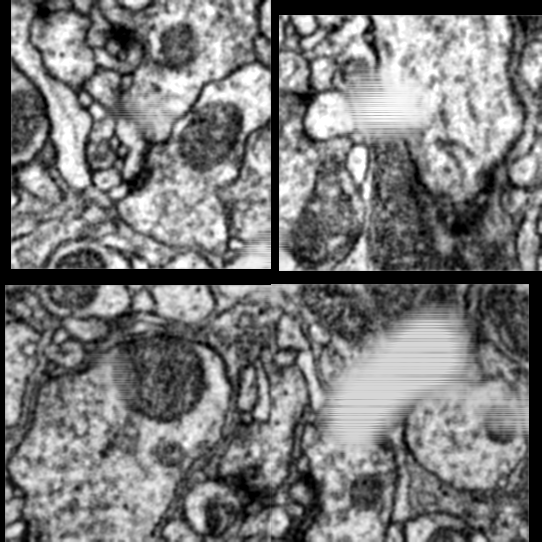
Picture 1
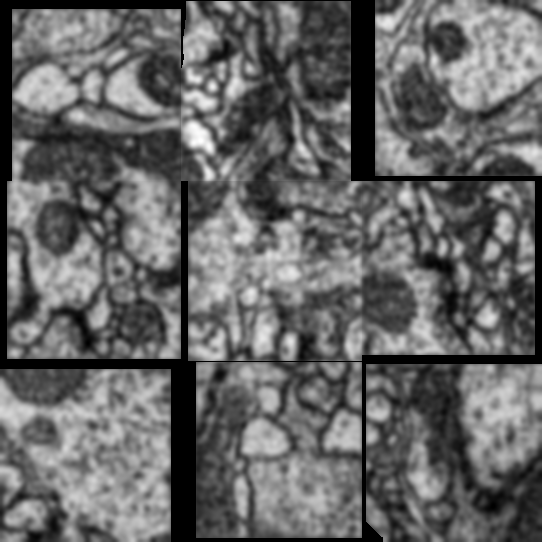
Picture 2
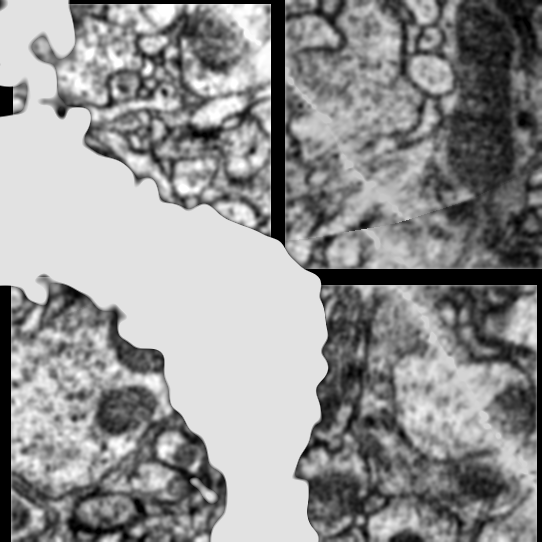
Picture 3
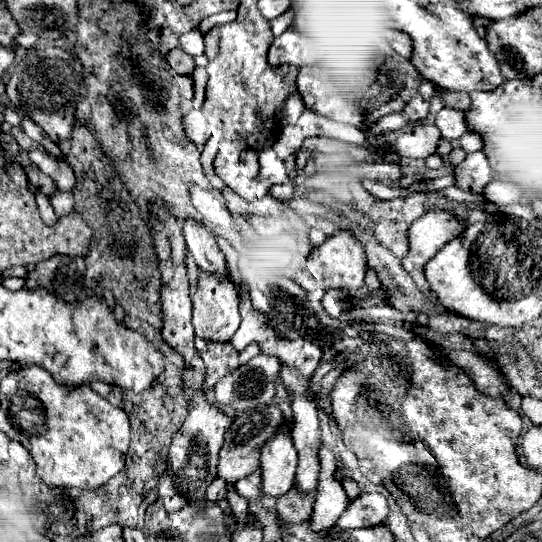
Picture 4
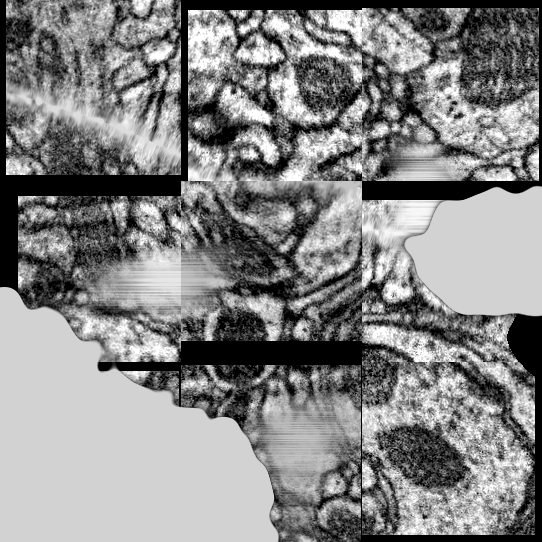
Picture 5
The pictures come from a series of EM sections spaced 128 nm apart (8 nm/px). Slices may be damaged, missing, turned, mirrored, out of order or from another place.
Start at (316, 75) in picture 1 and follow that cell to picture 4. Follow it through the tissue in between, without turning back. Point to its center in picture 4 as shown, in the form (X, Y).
(181, 63)

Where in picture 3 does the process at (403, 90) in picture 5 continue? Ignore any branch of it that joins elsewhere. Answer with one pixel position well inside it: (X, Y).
(149, 46)

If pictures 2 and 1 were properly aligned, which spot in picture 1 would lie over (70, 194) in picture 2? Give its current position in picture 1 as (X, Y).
(164, 31)

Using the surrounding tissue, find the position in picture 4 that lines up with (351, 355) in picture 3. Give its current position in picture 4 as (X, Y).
(181, 413)

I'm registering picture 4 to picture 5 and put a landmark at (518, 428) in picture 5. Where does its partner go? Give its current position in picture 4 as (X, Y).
(525, 454)

